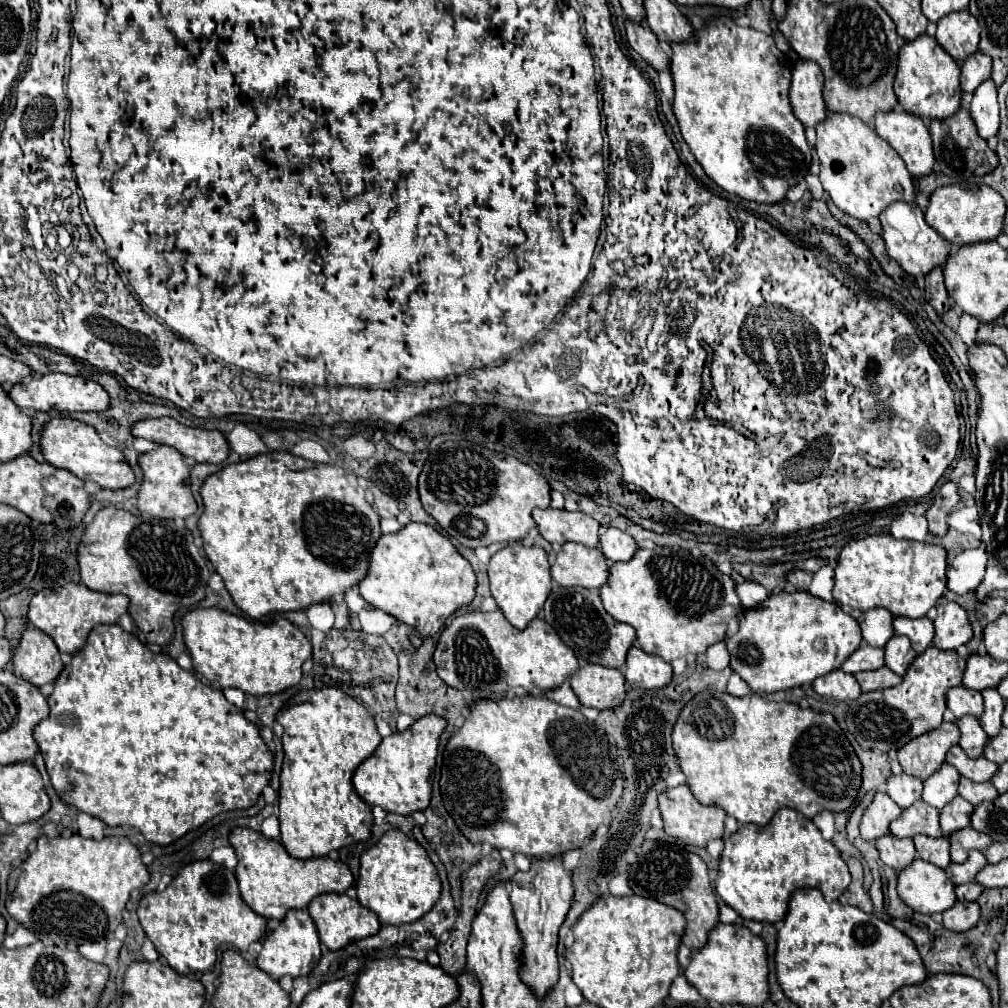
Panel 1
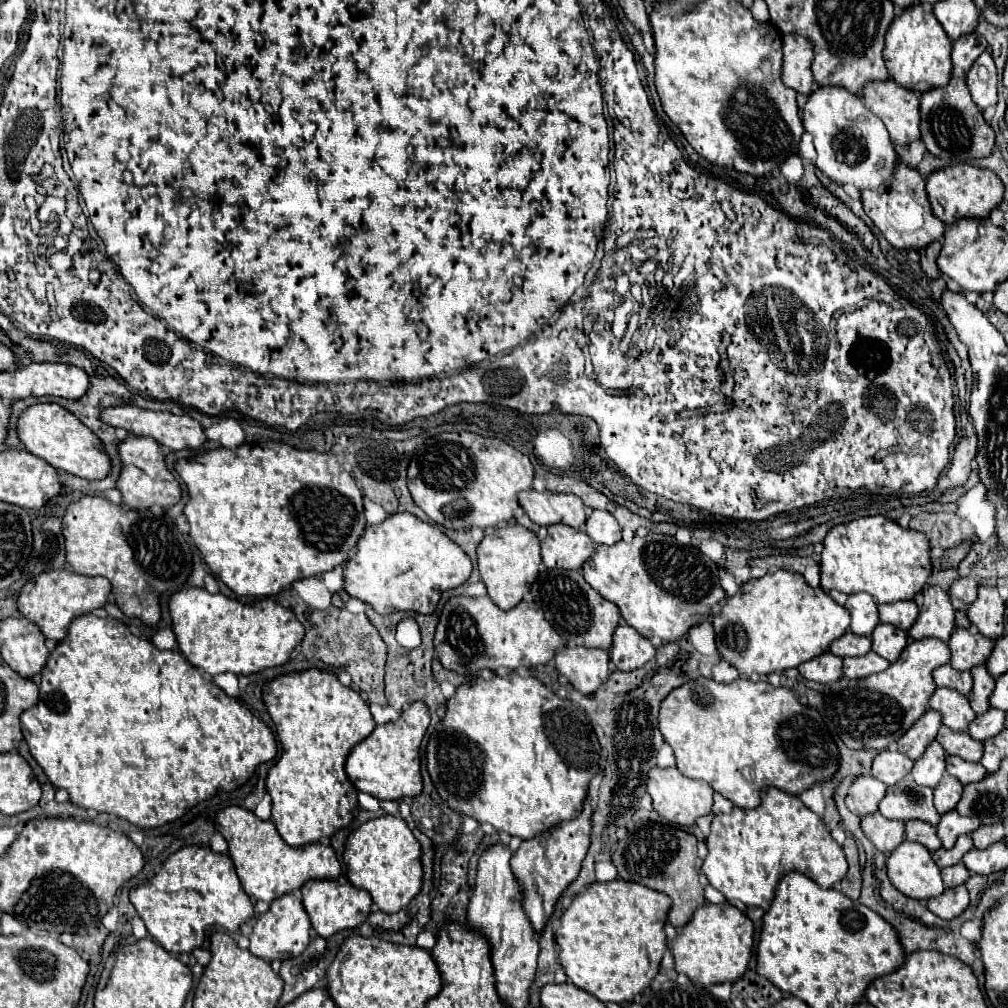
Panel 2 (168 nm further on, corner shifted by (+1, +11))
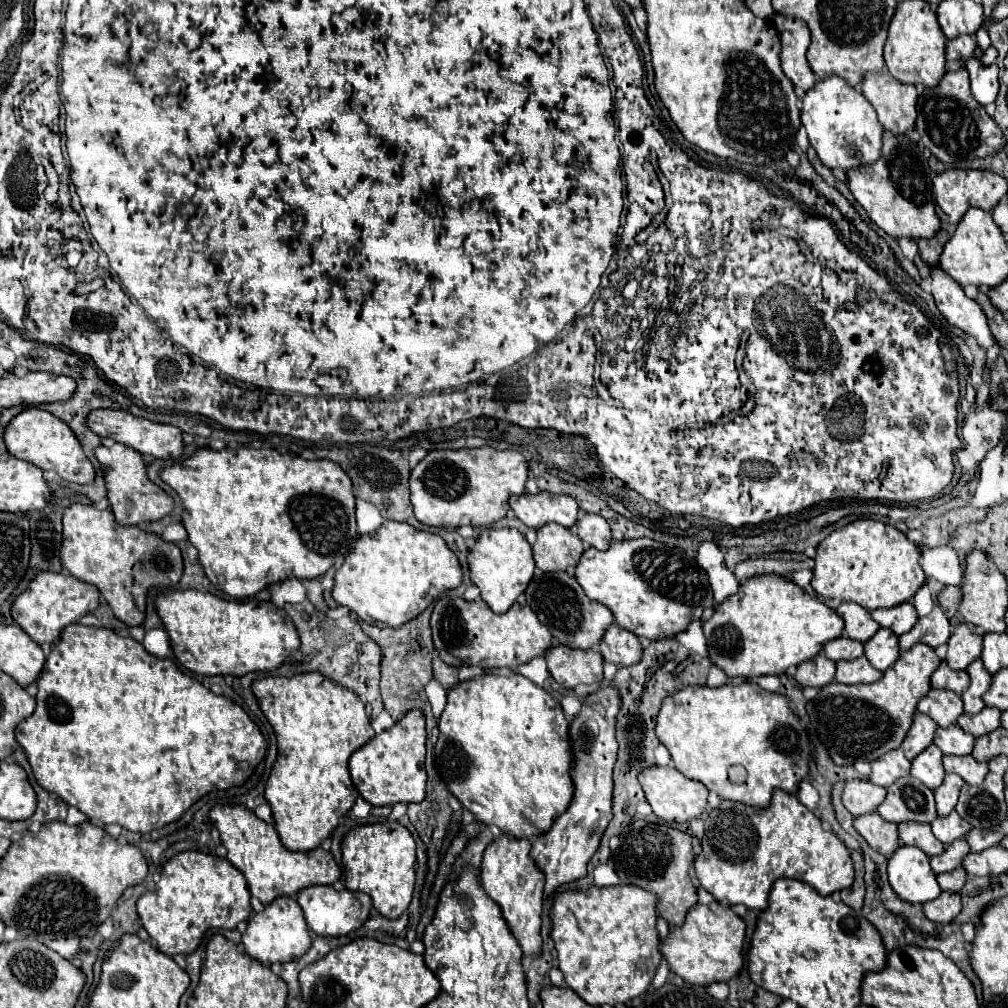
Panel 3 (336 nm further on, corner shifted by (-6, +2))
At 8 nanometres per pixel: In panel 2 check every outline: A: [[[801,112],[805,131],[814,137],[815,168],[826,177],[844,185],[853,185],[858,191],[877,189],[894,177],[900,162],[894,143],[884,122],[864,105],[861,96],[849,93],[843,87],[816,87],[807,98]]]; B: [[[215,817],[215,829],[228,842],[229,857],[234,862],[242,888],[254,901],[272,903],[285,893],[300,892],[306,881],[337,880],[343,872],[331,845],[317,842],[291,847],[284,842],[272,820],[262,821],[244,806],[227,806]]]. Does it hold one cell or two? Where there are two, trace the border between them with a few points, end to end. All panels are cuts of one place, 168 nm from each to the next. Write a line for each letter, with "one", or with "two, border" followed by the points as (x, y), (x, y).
A: one
B: one

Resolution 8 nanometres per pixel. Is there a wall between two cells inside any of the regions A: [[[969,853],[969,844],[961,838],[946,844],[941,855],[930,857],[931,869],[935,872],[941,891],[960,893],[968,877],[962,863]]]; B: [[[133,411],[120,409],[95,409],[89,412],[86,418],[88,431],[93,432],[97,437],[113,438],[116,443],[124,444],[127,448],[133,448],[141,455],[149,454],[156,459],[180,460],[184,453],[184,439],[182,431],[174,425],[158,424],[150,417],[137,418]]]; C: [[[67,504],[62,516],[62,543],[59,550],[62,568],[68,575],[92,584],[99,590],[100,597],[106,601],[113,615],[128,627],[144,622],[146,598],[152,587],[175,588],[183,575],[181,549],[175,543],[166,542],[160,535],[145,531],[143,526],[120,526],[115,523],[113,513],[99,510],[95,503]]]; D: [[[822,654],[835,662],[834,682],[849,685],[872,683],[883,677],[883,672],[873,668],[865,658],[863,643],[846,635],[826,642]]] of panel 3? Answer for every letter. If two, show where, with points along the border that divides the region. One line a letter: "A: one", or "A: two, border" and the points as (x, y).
A: two, border (961, 865), (959, 864), (951, 871), (935, 874)
B: one
C: one
D: two, border (863, 656), (861, 655), (853, 659), (839, 659), (835, 662)

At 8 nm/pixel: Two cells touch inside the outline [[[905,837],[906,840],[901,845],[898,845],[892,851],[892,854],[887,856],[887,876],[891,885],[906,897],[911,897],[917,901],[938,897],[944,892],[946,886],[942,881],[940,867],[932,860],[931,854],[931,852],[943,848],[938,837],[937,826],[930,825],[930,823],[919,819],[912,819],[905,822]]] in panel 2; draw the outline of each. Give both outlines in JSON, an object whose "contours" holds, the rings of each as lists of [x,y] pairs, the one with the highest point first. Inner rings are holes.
{"contours":[[[[912,819],[905,822],[905,837],[908,841],[921,843],[930,852],[943,848],[941,840],[938,837],[937,826],[930,825],[926,821]]],[[[904,840],[887,856],[886,865],[891,885],[906,897],[932,899],[946,889],[940,867],[921,843]]]]}

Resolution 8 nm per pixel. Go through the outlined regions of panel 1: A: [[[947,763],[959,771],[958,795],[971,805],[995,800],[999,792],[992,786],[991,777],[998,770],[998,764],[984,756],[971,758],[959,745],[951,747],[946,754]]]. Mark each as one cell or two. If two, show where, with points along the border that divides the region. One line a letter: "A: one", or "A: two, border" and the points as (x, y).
A: two, border (960, 776), (962, 775), (977, 782), (990, 781)

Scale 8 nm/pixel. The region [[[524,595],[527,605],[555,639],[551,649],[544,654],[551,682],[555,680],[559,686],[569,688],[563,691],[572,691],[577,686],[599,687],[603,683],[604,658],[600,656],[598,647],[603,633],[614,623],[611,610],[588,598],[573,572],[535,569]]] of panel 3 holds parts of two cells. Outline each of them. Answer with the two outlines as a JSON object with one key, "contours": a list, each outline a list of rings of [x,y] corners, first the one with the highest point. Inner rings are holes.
{"contours":[[[[535,569],[524,595],[525,602],[537,615],[541,624],[549,629],[555,642],[568,648],[598,649],[603,633],[610,624],[614,623],[611,610],[601,602],[595,602],[588,598],[575,579],[573,572],[542,572]]],[[[553,642],[551,649],[544,654],[544,659],[547,665],[547,671],[551,677],[551,682],[555,680],[559,686],[569,688],[563,691],[572,691],[577,686],[599,687],[603,683],[604,658],[600,656],[600,652],[596,648],[589,648],[588,650],[574,649]]]]}

